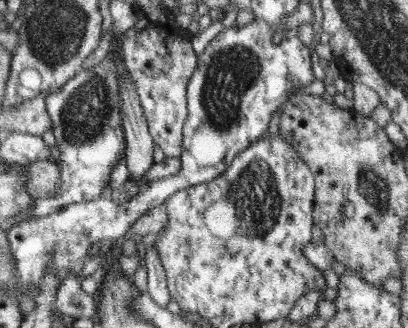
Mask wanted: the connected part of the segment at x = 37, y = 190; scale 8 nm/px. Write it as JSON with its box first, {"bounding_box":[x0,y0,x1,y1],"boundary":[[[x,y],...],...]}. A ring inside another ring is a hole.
{"bounding_box":[27,160,62,199],"boundary":[[[52,160],[30,163],[27,177],[27,191],[33,199],[53,197],[62,182],[61,169],[58,163]]]}

